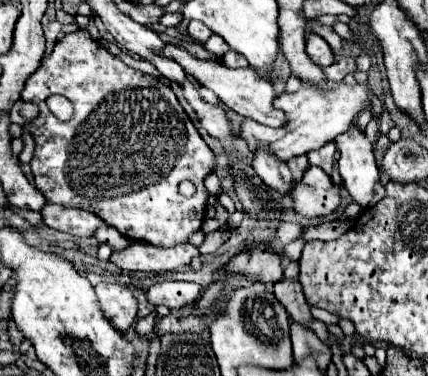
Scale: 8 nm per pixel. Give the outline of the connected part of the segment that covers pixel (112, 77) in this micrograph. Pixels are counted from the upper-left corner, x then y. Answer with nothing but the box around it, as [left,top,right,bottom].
[22,30,214,248]

